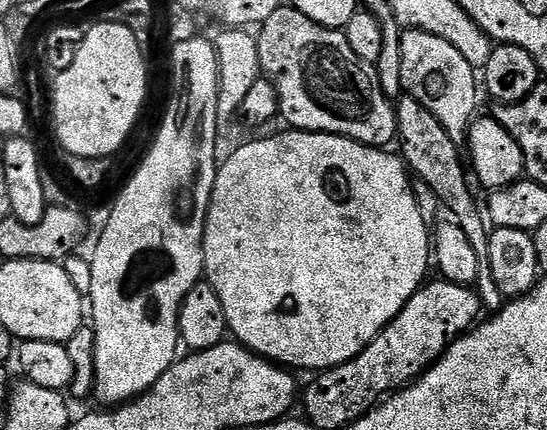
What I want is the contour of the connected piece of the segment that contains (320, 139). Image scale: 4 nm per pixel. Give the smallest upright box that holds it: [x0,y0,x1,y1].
[202,131,432,371]

